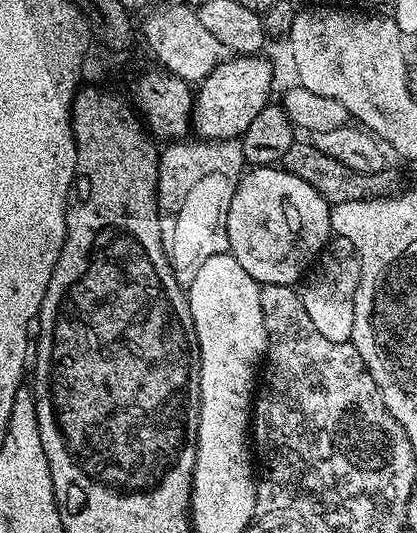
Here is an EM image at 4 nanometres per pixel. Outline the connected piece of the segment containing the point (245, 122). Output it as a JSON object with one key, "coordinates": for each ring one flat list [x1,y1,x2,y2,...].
{"coordinates":[[229,56,194,91,193,130,203,140,239,140,257,112,272,101,271,66,263,56]]}

